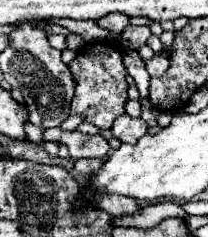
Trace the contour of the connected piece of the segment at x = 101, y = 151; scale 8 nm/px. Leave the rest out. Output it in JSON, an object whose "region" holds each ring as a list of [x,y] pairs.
{"region":[[[47,129],[45,141],[61,141],[69,147],[71,159],[83,159],[83,157],[97,157],[105,159],[111,151],[107,139],[101,135],[83,135],[79,131],[65,131],[65,129]]]}

